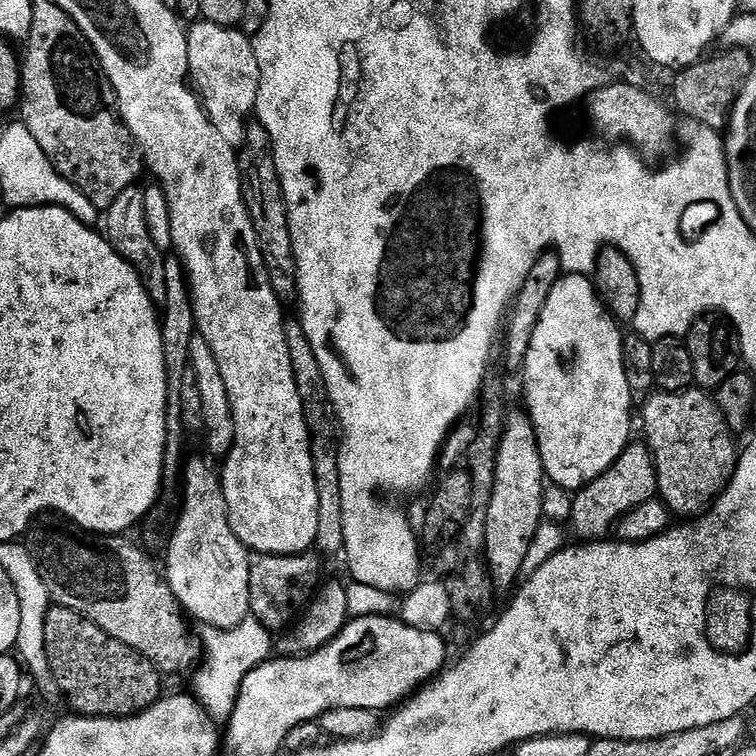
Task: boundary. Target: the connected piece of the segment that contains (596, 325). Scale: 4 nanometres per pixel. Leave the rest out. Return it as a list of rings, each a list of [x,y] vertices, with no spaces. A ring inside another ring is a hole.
[[[584,274],[561,275],[560,281],[554,286],[554,290],[550,290],[550,298],[546,298],[546,306],[542,306],[542,318],[538,318],[538,326],[534,330],[534,338],[530,338],[530,350],[526,354],[522,369],[522,375],[524,375],[524,396],[528,399],[526,411],[536,431],[536,441],[540,447],[540,457],[544,463],[544,474],[551,483],[553,480],[560,488],[579,490],[590,482],[594,482],[594,478],[598,478],[606,470],[610,470],[610,466],[620,457],[622,450],[627,448],[630,443],[628,435],[632,432],[632,411],[634,411],[634,405],[632,395],[630,394],[630,386],[626,382],[626,370],[622,362],[623,345],[624,336],[622,335],[621,325],[612,319],[607,308],[600,301],[600,294],[596,291],[595,283]]]

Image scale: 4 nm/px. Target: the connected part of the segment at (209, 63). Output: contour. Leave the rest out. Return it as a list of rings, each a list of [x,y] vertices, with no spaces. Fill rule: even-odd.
[[[201,19],[187,29],[188,34],[188,75],[191,87],[200,98],[205,114],[214,122],[214,130],[222,134],[225,142],[237,150],[244,147],[244,139],[250,121],[256,110],[256,99],[260,89],[260,71],[258,58],[252,49],[252,40],[236,28],[223,28],[214,22]]]

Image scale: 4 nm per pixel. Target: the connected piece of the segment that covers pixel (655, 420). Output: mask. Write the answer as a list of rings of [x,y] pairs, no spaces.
[[[693,386],[684,392],[653,391],[648,401],[642,405],[644,412],[643,439],[652,451],[658,474],[658,496],[663,500],[673,517],[696,518],[708,511],[716,499],[724,492],[724,487],[732,481],[736,473],[738,447],[734,434],[728,428],[728,423],[722,418],[720,408],[715,399],[707,391]]]

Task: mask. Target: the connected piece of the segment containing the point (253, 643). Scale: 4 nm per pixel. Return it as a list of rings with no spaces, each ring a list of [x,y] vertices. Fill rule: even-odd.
[[[251,618],[244,620],[236,628],[205,627],[203,631],[202,666],[197,667],[191,677],[193,680],[190,692],[213,721],[224,722],[232,715],[246,674],[250,674],[250,670],[273,655],[274,640],[267,628]]]

